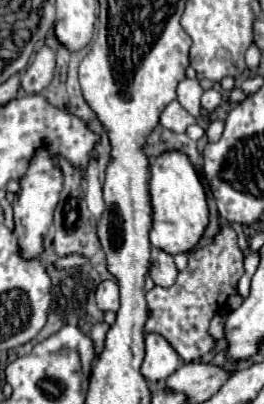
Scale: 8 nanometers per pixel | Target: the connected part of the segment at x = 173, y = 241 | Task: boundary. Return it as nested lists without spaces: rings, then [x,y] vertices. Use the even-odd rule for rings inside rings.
[[[173,151],[165,153],[151,163],[151,179],[149,179],[149,195],[151,195],[151,231],[149,239],[153,247],[167,251],[169,255],[191,251],[199,239],[203,237],[209,223],[209,207],[205,199],[203,185],[189,163],[187,155]]]

